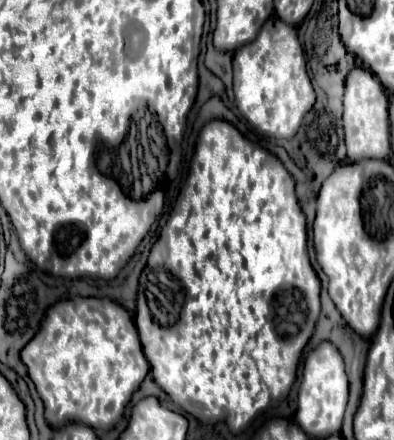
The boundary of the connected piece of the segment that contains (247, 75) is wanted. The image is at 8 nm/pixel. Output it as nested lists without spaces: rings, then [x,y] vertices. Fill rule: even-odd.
[[[272,17],[252,43],[234,53],[234,93],[240,113],[258,131],[276,139],[292,139],[298,133],[316,97],[294,27]]]

